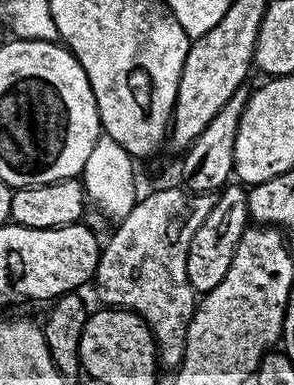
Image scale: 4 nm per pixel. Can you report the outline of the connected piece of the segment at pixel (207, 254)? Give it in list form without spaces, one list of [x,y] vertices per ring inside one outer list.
[[[235,181],[228,183],[222,191],[218,192],[209,217],[205,217],[201,229],[197,229],[197,234],[193,236],[193,245],[189,245],[187,268],[189,269],[189,285],[193,285],[197,293],[217,289],[217,285],[225,281],[225,273],[233,262],[233,253],[237,253],[237,245],[249,223],[247,193],[246,186]]]

